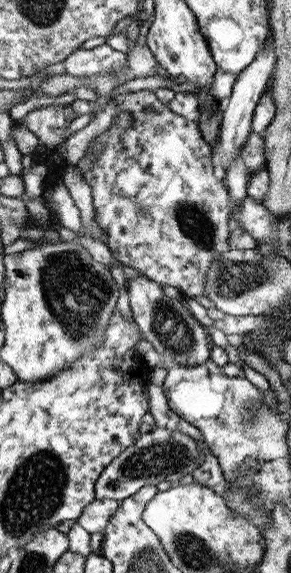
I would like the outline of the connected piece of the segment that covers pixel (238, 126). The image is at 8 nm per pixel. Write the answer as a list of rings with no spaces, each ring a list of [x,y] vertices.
[[[269,42],[264,45],[263,50],[259,51],[251,65],[247,66],[244,69],[245,71],[241,71],[237,76],[228,103],[223,107],[219,140],[219,149],[223,151],[223,156],[221,157],[221,163],[219,163],[219,169],[216,169],[216,174],[221,179],[225,177],[226,169],[234,162],[242,145],[247,141],[249,132],[252,130],[252,117],[255,106],[259,98],[267,93],[267,85],[269,85],[269,79],[272,79],[275,66],[274,43]]]

